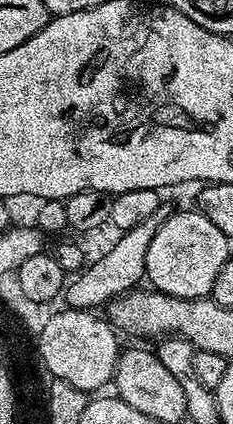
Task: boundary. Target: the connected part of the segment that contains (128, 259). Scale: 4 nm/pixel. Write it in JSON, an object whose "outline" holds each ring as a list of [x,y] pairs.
{"outline":[[[170,202],[156,206],[156,210],[146,221],[139,222],[130,232],[121,233],[117,237],[119,240],[99,260],[91,259],[86,267],[67,283],[64,289],[65,307],[98,310],[101,304],[102,307],[109,305],[117,296],[137,289],[138,279],[141,281],[146,275],[148,246],[152,246],[152,238],[156,238],[156,230],[160,230],[160,226],[164,226],[164,222],[172,218],[175,210],[175,205],[170,205]]]}

